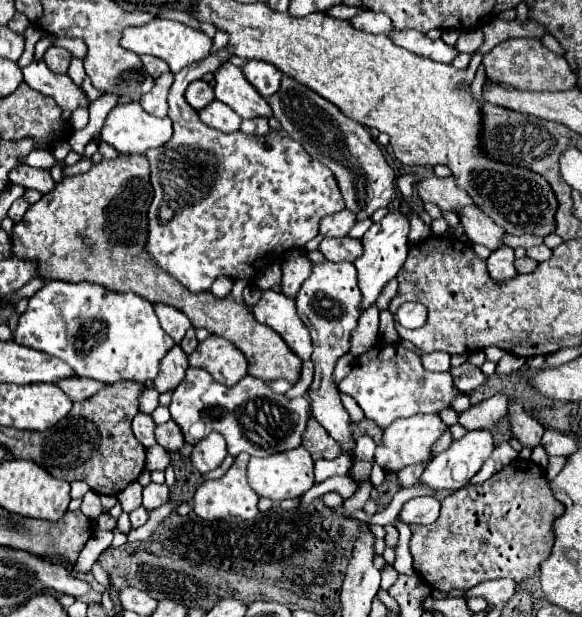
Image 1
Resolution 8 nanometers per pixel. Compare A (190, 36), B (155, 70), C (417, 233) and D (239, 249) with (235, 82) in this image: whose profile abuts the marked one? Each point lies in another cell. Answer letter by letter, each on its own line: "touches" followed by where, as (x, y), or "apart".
A: apart
B: apart
C: apart
D: touches (220, 65)

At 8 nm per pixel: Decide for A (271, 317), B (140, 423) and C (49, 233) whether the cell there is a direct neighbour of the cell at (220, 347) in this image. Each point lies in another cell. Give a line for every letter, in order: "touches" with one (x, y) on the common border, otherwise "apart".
A: apart
B: apart
C: touches (235, 347)

